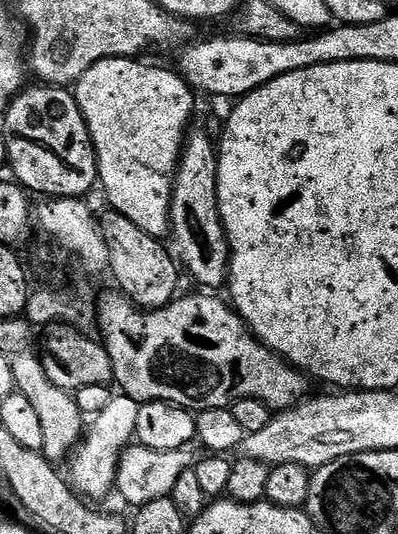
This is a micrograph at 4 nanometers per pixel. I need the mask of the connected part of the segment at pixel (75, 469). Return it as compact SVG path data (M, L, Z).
M118 394L113 397L102 413L93 417L91 424L94 425L91 428L89 425L85 429L81 443L74 449L68 464L70 466L69 483L79 496L89 498L91 501L102 500L109 492L115 491L118 483L118 464L122 461L123 452L135 439L134 431L139 407L138 401L133 400L132 397Z

